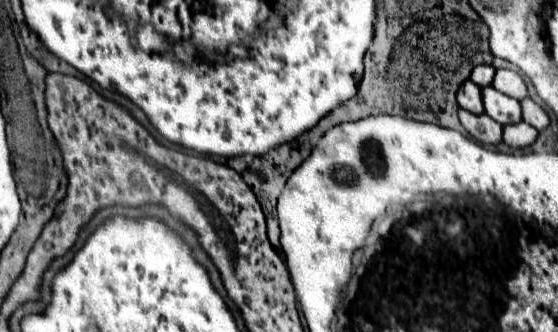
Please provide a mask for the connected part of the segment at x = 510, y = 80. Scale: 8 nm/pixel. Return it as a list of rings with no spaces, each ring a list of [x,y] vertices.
[[[497,70],[495,80],[493,80],[491,86],[495,90],[515,98],[515,100],[523,100],[527,96],[527,86],[525,86],[523,78],[513,70]]]

